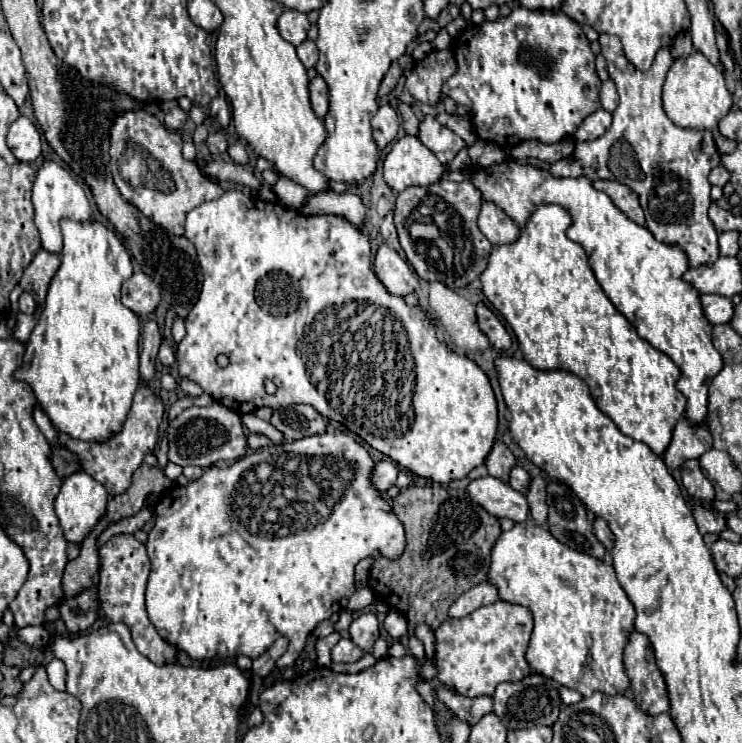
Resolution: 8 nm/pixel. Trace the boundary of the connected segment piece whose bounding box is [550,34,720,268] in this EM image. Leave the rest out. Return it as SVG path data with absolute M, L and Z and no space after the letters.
M600 34L600 46L602 46L602 54L604 54L604 58L608 62L610 80L616 84L616 90L620 94L618 108L612 112L612 126L606 130L606 134L602 138L596 138L592 142L578 142L576 150L574 150L574 160L558 160L550 168L550 172L554 176L572 176L572 178L588 176L590 180L598 180L598 178L618 180L618 182L630 186L638 194L640 204L644 208L646 228L660 242L682 246L684 252L688 254L688 260L690 260L692 268L712 266L720 256L718 254L718 232L716 232L714 224L708 218L708 208L710 208L710 202L712 202L708 174L720 162L720 152L714 146L712 132L710 130L678 128L666 116L666 112L662 108L662 84L666 80L666 74L668 74L672 62L674 62L668 48L660 48L656 58L654 58L652 68L642 72L642 70L636 70L626 60L618 36Z

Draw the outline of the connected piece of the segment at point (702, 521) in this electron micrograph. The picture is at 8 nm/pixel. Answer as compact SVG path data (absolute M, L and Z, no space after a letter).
M696 506L694 518L696 518L696 524L700 528L700 534L706 534L706 532L720 534L726 528L726 514L720 514L720 512L712 510L710 506L708 508Z

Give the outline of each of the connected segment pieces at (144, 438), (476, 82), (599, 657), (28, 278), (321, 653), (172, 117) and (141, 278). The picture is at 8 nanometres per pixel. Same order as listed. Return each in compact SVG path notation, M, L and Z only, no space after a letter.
M140 384L134 394L134 402L132 402L130 414L128 414L122 430L108 442L100 442L100 444L98 442L80 442L80 440L68 438L66 434L58 434L58 438L60 438L62 446L66 446L68 450L78 454L84 472L88 472L94 480L98 480L108 490L110 496L118 496L130 486L132 474L142 464L144 456L154 450L154 446L158 442L158 428L160 428L162 416L164 416L162 400L156 398L154 392L146 384Z
M516 6L508 16L500 16L494 22L484 20L480 26L462 32L454 56L458 60L458 72L448 78L444 94L456 104L464 104L472 110L472 116L476 116L476 132L482 140L502 148L508 148L508 144L514 146L520 140L540 140L546 144L560 142L562 138L572 136L582 120L600 108L600 78L594 70L590 42L580 24L560 10L544 12Z
M516 524L512 530L502 532L496 546L492 548L488 580L498 586L502 600L522 604L532 610L534 632L526 652L526 660L538 674L552 678L562 686L574 688L582 696L590 696L596 690L610 696L624 694L628 690L630 680L624 670L622 654L628 642L628 634L634 630L636 610L618 584L614 568L610 564L568 548L542 526Z
M40 250L32 264L24 270L24 276L20 280L20 286L30 292L36 300L36 304L44 304L44 298L46 298L46 292L48 292L48 286L50 286L50 280L54 278L56 270L60 266L60 256L56 254L50 254L46 250Z
M334 631L331 635L319 638L315 645L317 653L317 664L319 666L329 667L332 663L331 649L340 640L341 636L338 631Z
M178 106L178 108L172 108L166 116L164 116L164 124L168 130L178 130L182 126L182 122L186 122L188 114Z
M134 272L122 284L122 304L138 316L148 316L160 304L160 290L144 272Z

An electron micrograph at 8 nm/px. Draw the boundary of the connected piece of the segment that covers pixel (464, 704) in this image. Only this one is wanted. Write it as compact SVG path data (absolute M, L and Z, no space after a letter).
M440 688L436 690L436 698L444 702L462 722L474 726L484 714L492 712L492 698L490 696L478 696L478 698L468 698L462 696L450 688Z

